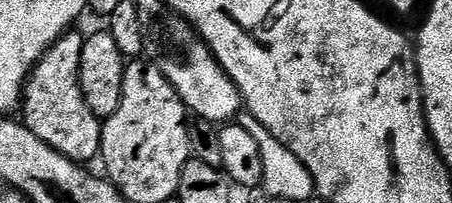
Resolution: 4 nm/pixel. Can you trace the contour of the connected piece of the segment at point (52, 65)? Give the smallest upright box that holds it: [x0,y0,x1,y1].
[21,31,103,163]

